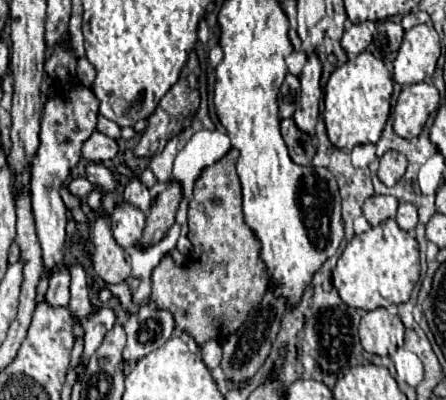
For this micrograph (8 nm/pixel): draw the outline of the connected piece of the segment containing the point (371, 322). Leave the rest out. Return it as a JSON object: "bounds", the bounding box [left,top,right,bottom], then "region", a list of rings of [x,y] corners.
{"bounds":[359,307,405,357],"region":[[[381,307],[363,315],[359,337],[367,353],[387,357],[403,345],[405,327],[397,315],[391,315],[387,309]]]}

